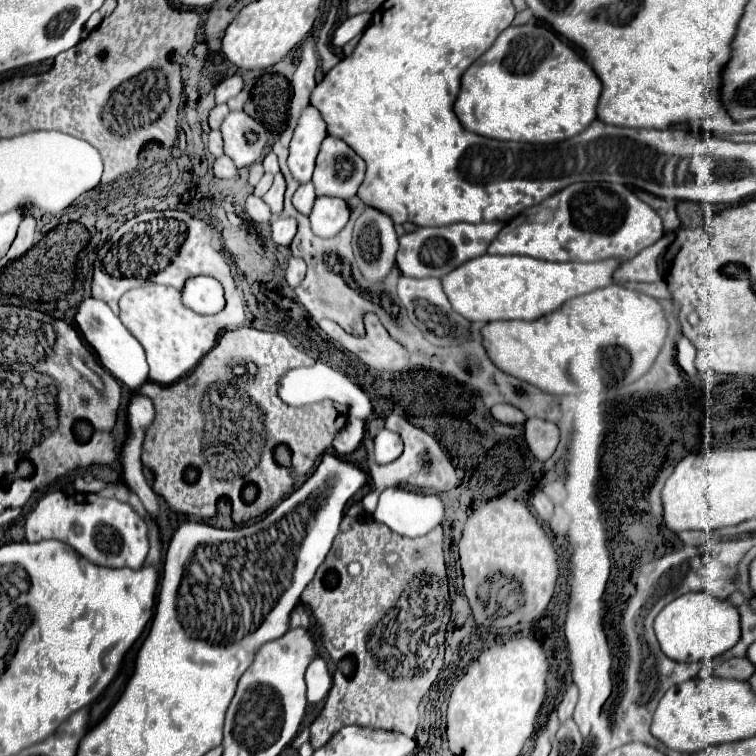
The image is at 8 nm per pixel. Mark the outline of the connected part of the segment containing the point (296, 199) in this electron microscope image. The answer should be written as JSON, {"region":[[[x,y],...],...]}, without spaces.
{"region":[[[312,183],[300,185],[300,187],[298,187],[298,191],[296,191],[296,193],[294,193],[294,197],[292,197],[294,207],[296,207],[302,215],[306,215],[306,217],[312,213],[314,201],[316,201],[316,195],[314,195],[314,185],[312,185]]]}

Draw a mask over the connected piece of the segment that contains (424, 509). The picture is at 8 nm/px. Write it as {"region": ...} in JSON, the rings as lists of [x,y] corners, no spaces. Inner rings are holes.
{"region":[[[389,487],[380,494],[372,518],[404,537],[422,537],[442,523],[444,503],[438,495]]]}

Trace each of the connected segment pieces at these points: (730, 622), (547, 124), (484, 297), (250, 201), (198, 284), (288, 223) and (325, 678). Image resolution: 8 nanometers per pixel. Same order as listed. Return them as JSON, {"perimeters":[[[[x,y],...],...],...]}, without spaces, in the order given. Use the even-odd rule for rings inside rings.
{"perimeters":[[[[684,593],[668,603],[654,619],[654,633],[666,657],[678,663],[710,661],[740,641],[740,615],[738,609],[726,599],[714,599],[706,593]]],[[[526,23],[506,27],[492,47],[464,71],[454,113],[466,131],[482,137],[520,143],[560,143],[582,133],[596,119],[600,87],[602,83],[590,65],[566,41],[546,27]]],[[[482,255],[470,259],[446,273],[442,289],[452,303],[454,311],[468,321],[500,321],[500,319],[538,319],[564,301],[590,293],[594,289],[612,283],[612,273],[618,267],[618,259],[594,261],[594,263],[550,263],[538,261],[528,256],[509,255],[507,258],[496,255]]],[[[250,195],[246,199],[244,213],[248,219],[252,219],[256,223],[268,223],[270,221],[270,207],[260,197],[254,197],[254,195]]],[[[190,277],[180,291],[182,305],[200,315],[214,315],[224,307],[224,289],[214,277]]],[[[282,217],[272,223],[272,241],[276,245],[288,247],[296,235],[296,221],[292,217]]],[[[318,655],[306,669],[306,687],[308,687],[308,703],[316,705],[320,703],[326,693],[330,691],[330,673],[326,667],[326,661]]]]}

